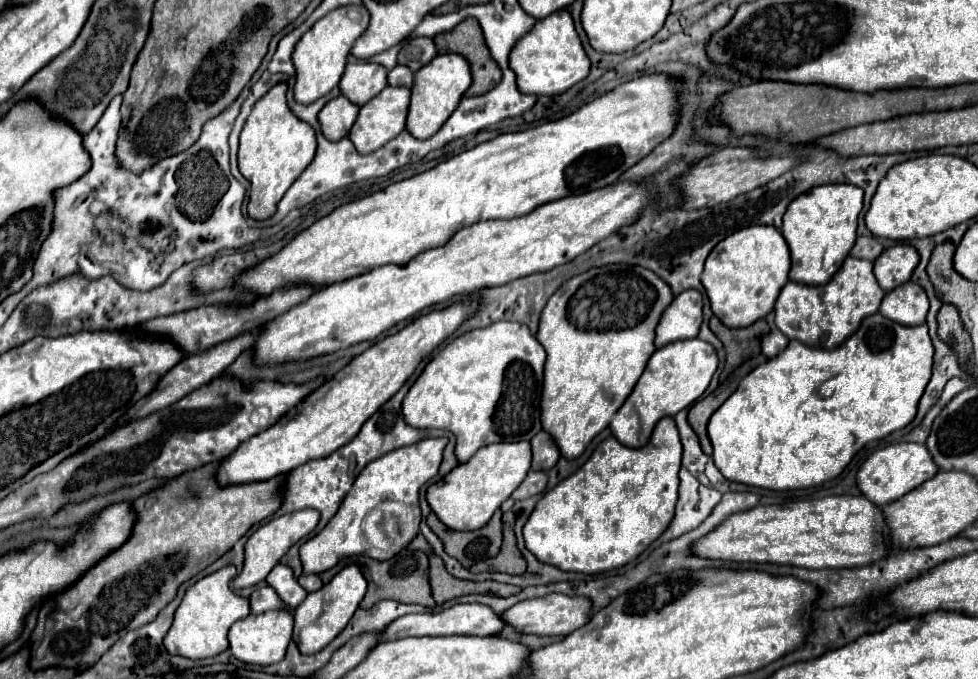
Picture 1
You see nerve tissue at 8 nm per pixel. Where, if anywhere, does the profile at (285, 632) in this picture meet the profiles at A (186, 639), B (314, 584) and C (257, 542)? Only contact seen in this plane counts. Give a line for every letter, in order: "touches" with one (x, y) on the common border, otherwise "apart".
A: touches (229, 629)
B: apart
C: apart

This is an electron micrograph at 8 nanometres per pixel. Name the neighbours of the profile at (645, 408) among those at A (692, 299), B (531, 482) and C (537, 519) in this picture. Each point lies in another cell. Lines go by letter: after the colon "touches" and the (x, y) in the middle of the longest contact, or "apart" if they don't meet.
A: touches (676, 341)
B: apart
C: touches (646, 442)

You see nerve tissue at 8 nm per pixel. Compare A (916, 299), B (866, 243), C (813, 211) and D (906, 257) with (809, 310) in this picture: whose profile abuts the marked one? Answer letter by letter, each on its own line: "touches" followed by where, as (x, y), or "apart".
A: touches (880, 302)
B: touches (861, 258)
C: touches (822, 284)
D: touches (876, 279)

